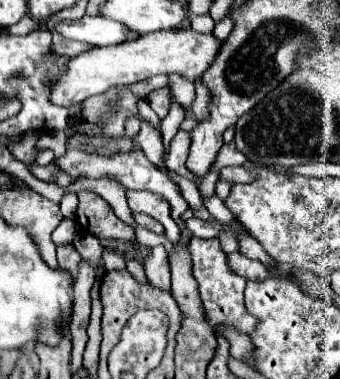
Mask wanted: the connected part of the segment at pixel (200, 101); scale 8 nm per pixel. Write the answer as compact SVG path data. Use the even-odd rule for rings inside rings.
M199 79L195 81L195 91L197 91L197 99L195 99L195 105L193 105L193 113L195 113L195 117L199 119L199 117L205 117L205 109L207 109L207 97L209 97L209 93L201 87L201 81L199 81Z

